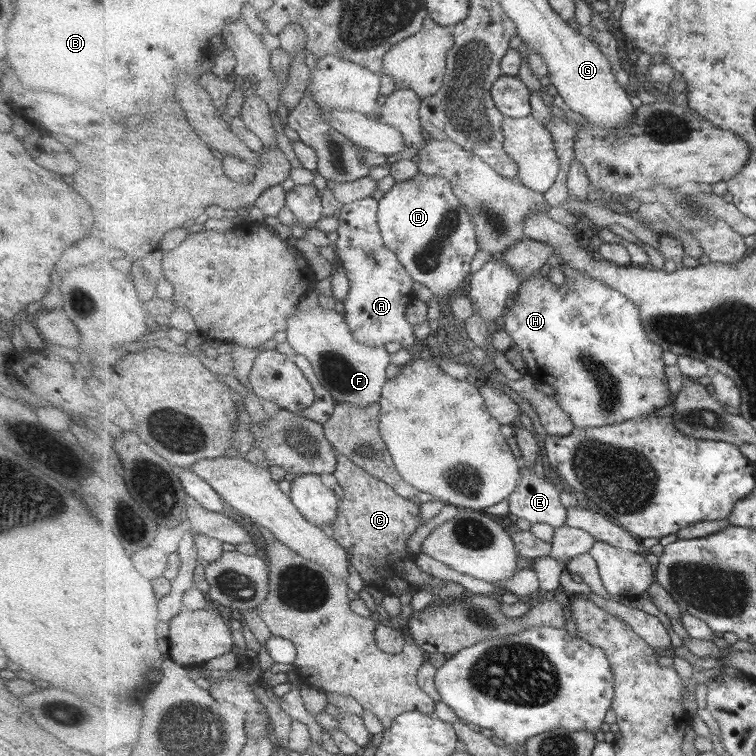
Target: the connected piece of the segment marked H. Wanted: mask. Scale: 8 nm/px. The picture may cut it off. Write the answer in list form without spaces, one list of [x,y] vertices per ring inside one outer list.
[[[573,266],[558,267],[567,275],[569,284],[559,286],[539,271],[531,273],[518,288],[517,297],[509,305],[503,320],[497,322],[502,323],[503,331],[519,348],[527,365],[526,373],[556,391],[554,398],[576,428],[602,428],[629,420],[646,420],[653,417],[655,410],[673,404],[663,348],[645,333],[637,304],[617,289]]]

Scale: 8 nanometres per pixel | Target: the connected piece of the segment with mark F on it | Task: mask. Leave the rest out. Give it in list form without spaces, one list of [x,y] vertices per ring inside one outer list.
[[[321,306],[310,309],[297,309],[289,317],[287,341],[299,355],[306,356],[316,376],[335,401],[352,404],[357,408],[366,408],[371,404],[380,403],[387,380],[389,352],[383,345],[365,345],[359,343],[345,314],[339,314],[334,309]]]

